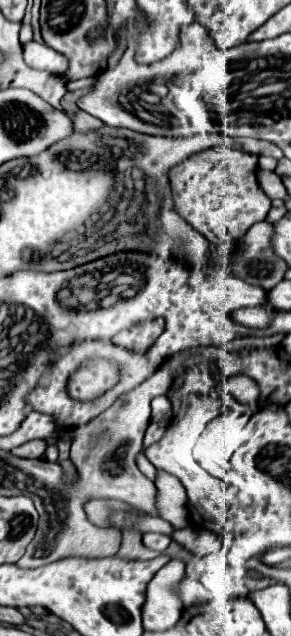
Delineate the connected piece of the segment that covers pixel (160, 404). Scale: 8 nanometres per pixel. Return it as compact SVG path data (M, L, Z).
M159 396L151 402L151 421L158 422L164 419L169 419L172 412L172 404L167 396Z

